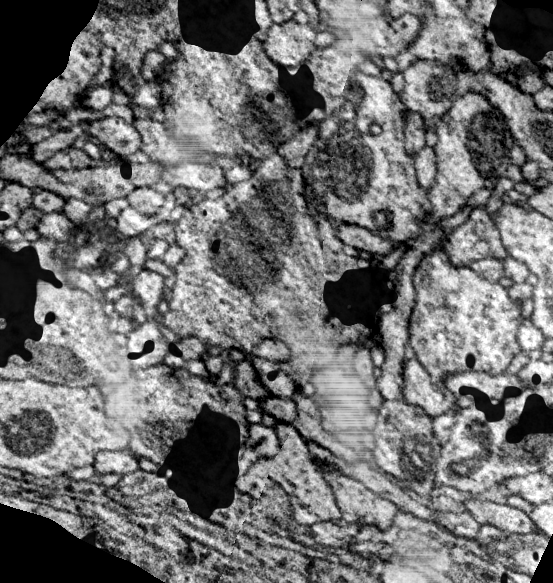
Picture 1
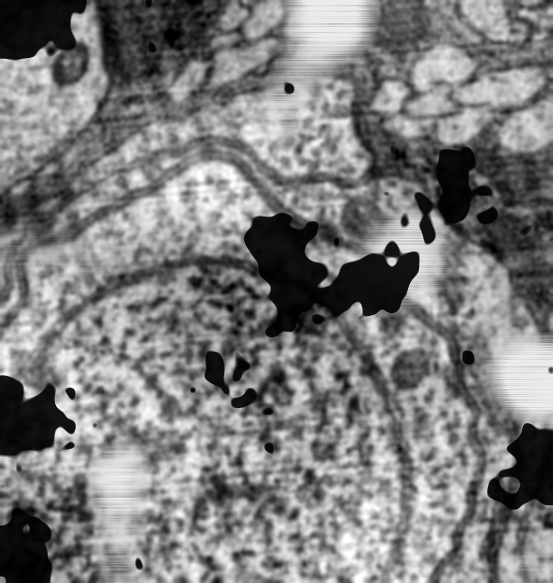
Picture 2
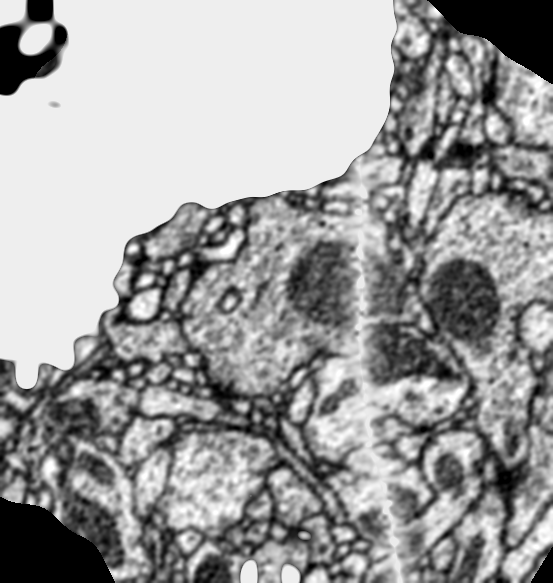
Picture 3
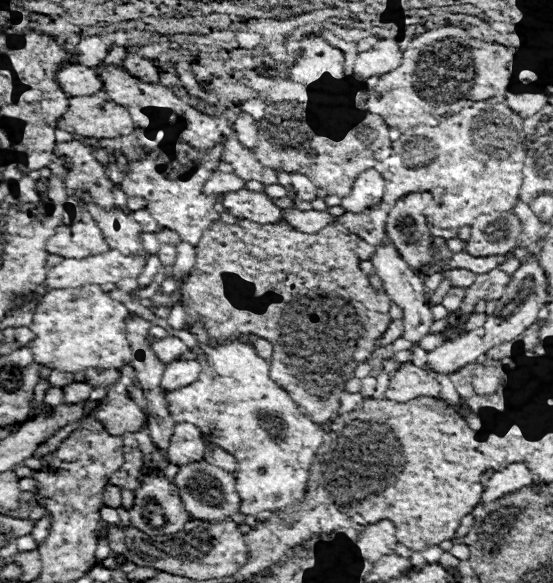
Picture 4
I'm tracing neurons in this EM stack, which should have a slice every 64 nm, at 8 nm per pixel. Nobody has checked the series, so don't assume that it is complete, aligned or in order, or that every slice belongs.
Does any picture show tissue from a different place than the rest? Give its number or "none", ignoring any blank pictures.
2

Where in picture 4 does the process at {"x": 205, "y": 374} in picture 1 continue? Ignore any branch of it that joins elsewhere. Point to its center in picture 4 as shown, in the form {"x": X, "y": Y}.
{"x": 305, "y": 189}

